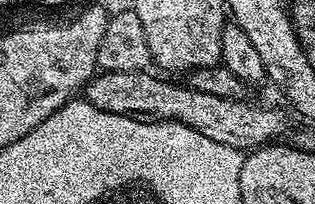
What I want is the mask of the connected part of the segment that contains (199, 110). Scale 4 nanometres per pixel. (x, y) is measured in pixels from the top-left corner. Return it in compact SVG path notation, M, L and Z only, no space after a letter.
M100 70L84 85L82 96L103 112L147 118L152 122L175 120L177 124L190 126L190 130L198 130L198 134L206 134L206 138L214 138L214 142L222 142L222 146L241 150L255 150L267 145L280 128L280 116L272 108L259 108L256 104L248 104L247 99L231 100L218 98L214 94L202 94L202 90L194 90L183 83L171 84L152 75L151 71Z

